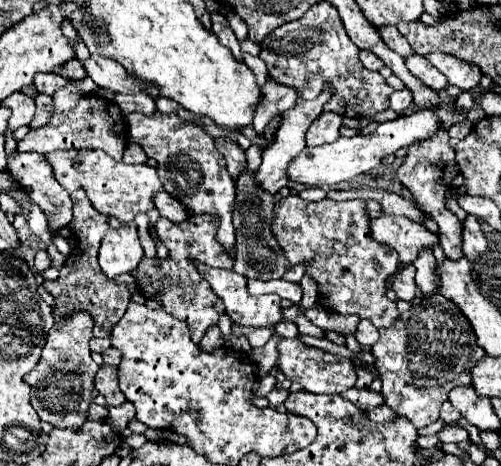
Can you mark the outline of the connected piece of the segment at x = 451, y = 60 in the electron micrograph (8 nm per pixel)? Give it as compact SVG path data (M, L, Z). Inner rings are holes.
M429 53L429 55L425 55L425 59L449 79L449 85L457 85L457 87L469 91L469 89L477 87L481 81L481 69L479 67L469 65L467 61L461 61L453 55Z

